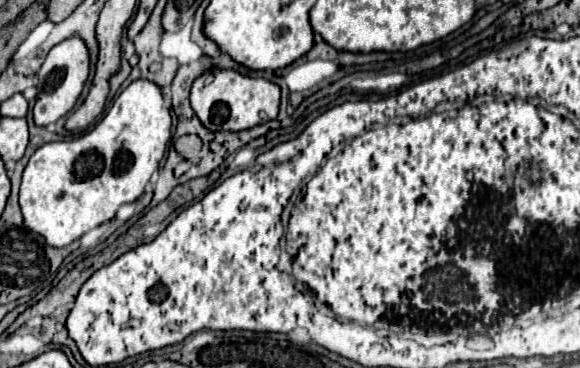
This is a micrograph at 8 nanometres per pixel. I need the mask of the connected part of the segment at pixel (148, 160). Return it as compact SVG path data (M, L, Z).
M145 78L133 80L117 96L105 118L95 128L71 140L43 144L31 156L23 172L23 182L19 192L19 206L27 228L45 236L47 244L63 248L79 240L85 232L93 230L95 226L109 222L121 204L133 202L143 194L153 172L165 158L169 140L171 140L171 110L165 104L161 88Z

